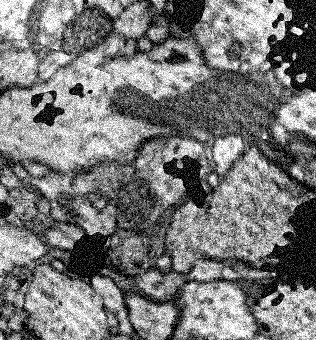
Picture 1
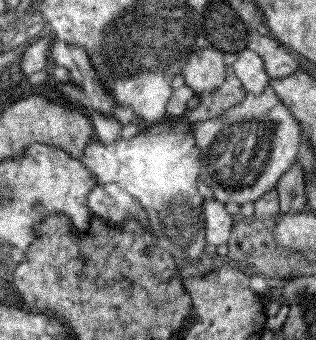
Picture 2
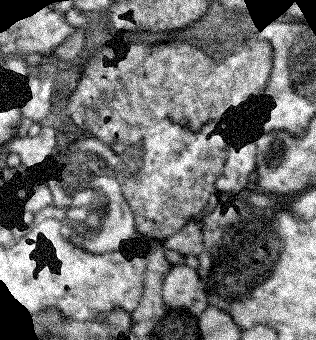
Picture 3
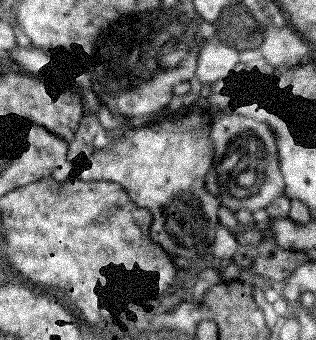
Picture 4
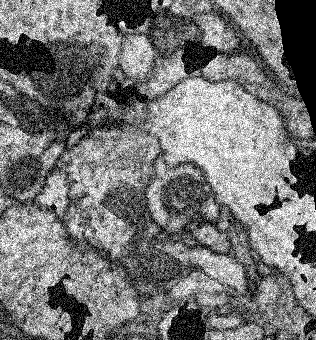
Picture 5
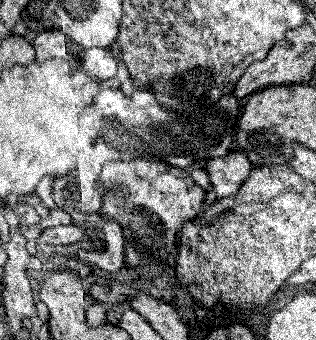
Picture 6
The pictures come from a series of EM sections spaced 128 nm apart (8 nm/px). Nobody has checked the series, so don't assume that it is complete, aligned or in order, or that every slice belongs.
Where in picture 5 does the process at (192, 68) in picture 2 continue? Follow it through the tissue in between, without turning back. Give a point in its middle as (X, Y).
(138, 60)

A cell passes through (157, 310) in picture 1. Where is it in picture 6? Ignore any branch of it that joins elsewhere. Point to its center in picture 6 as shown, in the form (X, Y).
(161, 316)

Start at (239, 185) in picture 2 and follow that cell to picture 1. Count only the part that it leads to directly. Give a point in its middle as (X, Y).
(69, 208)

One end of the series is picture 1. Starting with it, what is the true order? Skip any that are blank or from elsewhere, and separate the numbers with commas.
1, 6, 5, 3, 4, 2

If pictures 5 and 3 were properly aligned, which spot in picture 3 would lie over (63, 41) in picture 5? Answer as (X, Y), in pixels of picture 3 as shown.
(267, 274)

